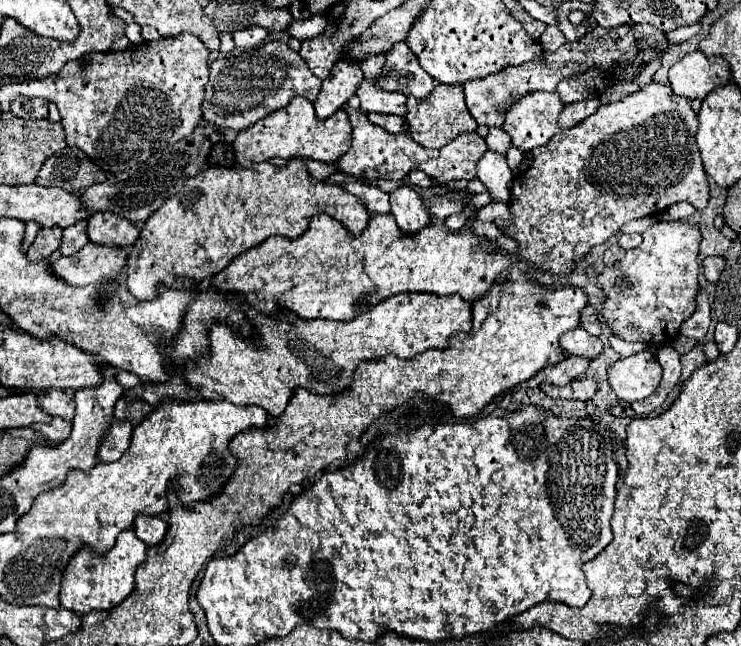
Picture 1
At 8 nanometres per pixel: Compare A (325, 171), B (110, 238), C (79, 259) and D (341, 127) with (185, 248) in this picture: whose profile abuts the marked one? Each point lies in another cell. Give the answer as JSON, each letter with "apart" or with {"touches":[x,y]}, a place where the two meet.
{"A":{"touches":[309,173]},"B":{"touches":[136,240]},"C":{"touches":[125,264]},"D":{"touches":[251,165]}}

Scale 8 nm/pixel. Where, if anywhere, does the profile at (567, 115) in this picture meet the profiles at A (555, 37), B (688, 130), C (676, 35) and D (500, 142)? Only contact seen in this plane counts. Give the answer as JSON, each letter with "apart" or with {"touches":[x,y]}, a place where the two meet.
{"A":"apart","B":{"touches":[582,120]},"C":"apart","D":"apart"}

